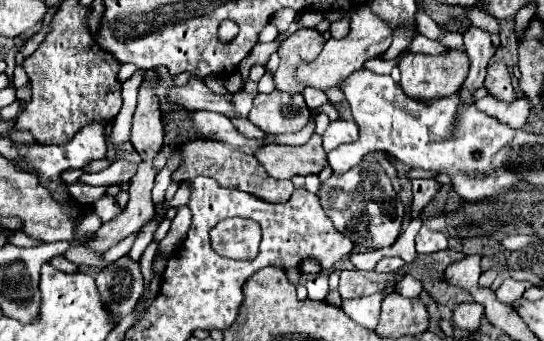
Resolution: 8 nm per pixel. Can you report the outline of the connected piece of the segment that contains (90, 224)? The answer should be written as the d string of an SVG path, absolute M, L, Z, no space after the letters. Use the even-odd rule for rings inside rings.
M94 215L84 217L78 227L76 227L76 235L86 235L86 233L94 233L102 223L98 223L98 219L94 219Z

